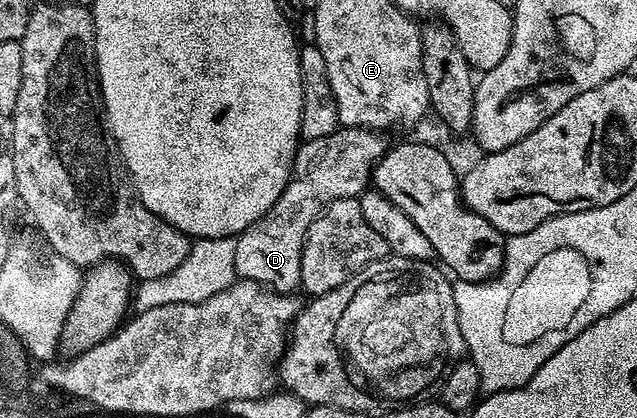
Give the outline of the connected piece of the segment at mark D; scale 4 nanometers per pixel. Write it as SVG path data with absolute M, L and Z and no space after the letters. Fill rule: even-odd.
M339 127L326 138L304 140L292 161L292 177L278 202L268 213L236 237L234 266L239 279L260 284L279 293L295 293L300 288L300 255L304 235L314 218L335 200L359 197L369 187L373 167L384 157L386 143L379 131L370 128Z

